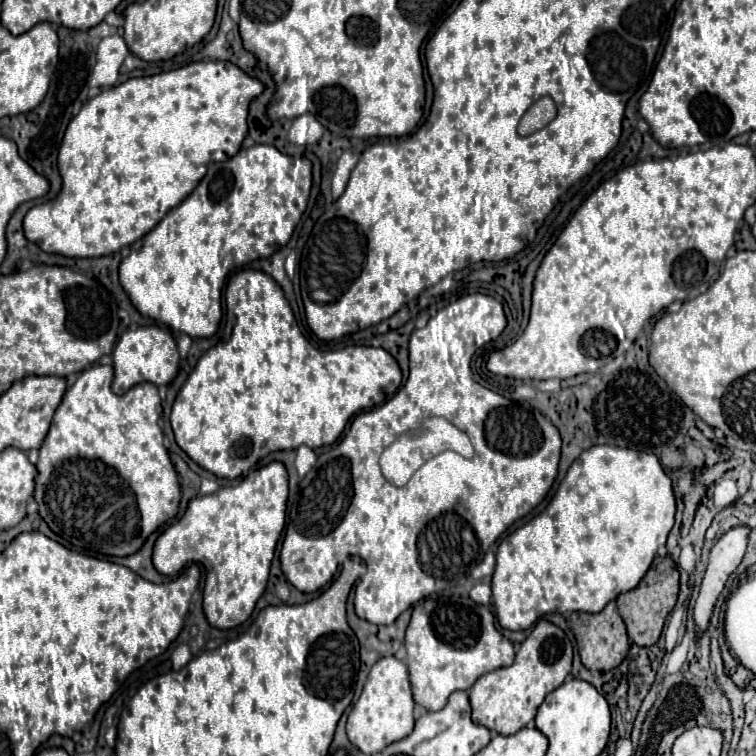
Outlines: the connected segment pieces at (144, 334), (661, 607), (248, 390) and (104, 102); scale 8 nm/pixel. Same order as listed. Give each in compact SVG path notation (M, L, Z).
M152 325L152 327L134 329L134 331L128 329L126 333L122 333L122 337L118 339L114 347L112 361L114 361L112 391L116 395L122 395L124 391L140 383L154 383L158 387L168 385L176 377L180 357L178 357L178 347L176 347L172 333L168 333L168 329Z
M656 557L650 571L646 577L640 581L640 585L628 593L622 593L616 603L620 617L624 619L628 627L628 637L638 645L638 647L650 647L660 639L660 633L664 629L666 617L676 605L678 599L678 589L680 589L680 573L676 563L670 557Z
M244 269L244 271L234 273L228 281L228 285L226 285L226 327L224 327L222 341L216 347L212 347L208 353L204 353L202 359L198 361L198 365L194 367L192 375L188 377L186 385L182 387L182 391L178 393L178 397L174 401L170 423L172 423L176 443L194 463L198 463L200 467L208 469L210 473L214 473L218 477L238 479L238 477L244 477L244 473L250 473L258 465L260 459L264 459L266 455L270 455L274 451L298 449L300 445L308 445L310 449L316 449L316 447L336 443L336 439L342 435L342 431L344 431L344 427L346 427L346 423L352 415L356 415L362 409L368 409L368 403L378 405L378 403L388 401L396 393L400 383L402 383L402 371L400 371L396 359L384 349L378 349L378 347L344 347L340 351L323 352L314 349L306 341L306 337L300 333L300 329L296 325L296 319L294 319L294 313L292 313L292 309L290 309L290 305L284 297L280 285L270 275L266 275L262 271Z
M230 61L192 63L192 65L186 65L186 67L176 69L176 71L168 71L168 73L160 73L160 75L152 75L152 77L128 79L122 85L116 85L108 91L102 91L100 95L96 95L94 99L84 103L80 113L70 121L70 125L64 133L60 151L58 151L58 169L60 169L60 175L64 181L62 193L54 201L36 205L26 213L26 217L24 217L26 239L36 243L46 253L58 253L64 257L102 257L102 255L118 253L122 247L132 245L134 241L144 237L144 233L148 233L152 229L152 225L156 225L156 221L160 221L160 217L164 217L164 213L168 213L168 209L176 207L180 201L184 201L184 197L188 197L188 193L192 193L192 189L196 189L200 177L204 177L204 173L206 173L202 169L208 161L228 161L228 157L236 155L236 149L242 147L242 141L248 135L248 123L246 121L248 121L250 103L262 91L264 91L264 83L248 77L240 67L236 67Z

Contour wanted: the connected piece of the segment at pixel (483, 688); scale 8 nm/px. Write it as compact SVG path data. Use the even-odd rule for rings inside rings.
M542 619L536 623L534 631L522 643L516 661L510 667L496 669L492 673L482 675L470 689L470 705L472 705L472 721L488 727L498 735L514 735L534 721L536 711L544 697L558 689L566 675L572 669L572 643L568 635Z

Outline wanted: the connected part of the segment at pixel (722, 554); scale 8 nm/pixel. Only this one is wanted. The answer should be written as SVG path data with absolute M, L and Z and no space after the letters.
M734 527L710 551L710 561L708 561L708 567L700 585L700 595L694 607L694 621L698 627L696 631L698 637L706 633L712 619L714 603L718 595L722 593L726 579L730 577L732 571L736 571L736 567L740 565L744 557L748 533L750 531L746 527Z

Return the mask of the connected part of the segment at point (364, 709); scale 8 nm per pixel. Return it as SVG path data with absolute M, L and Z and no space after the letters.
M382 657L370 669L362 695L348 715L346 723L348 739L362 753L374 755L384 751L384 745L400 741L400 737L408 737L408 733L412 733L412 725L414 725L414 697L408 681L408 669L396 657Z

